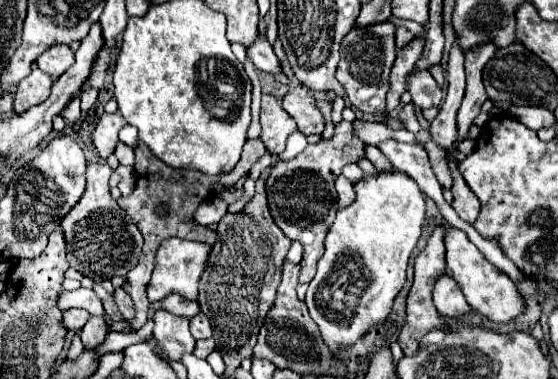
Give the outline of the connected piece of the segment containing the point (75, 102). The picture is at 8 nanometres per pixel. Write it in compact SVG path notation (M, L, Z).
M81 90L73 96L73 100L69 102L69 106L63 110L63 118L65 120L77 120L79 118L79 96L81 96Z

